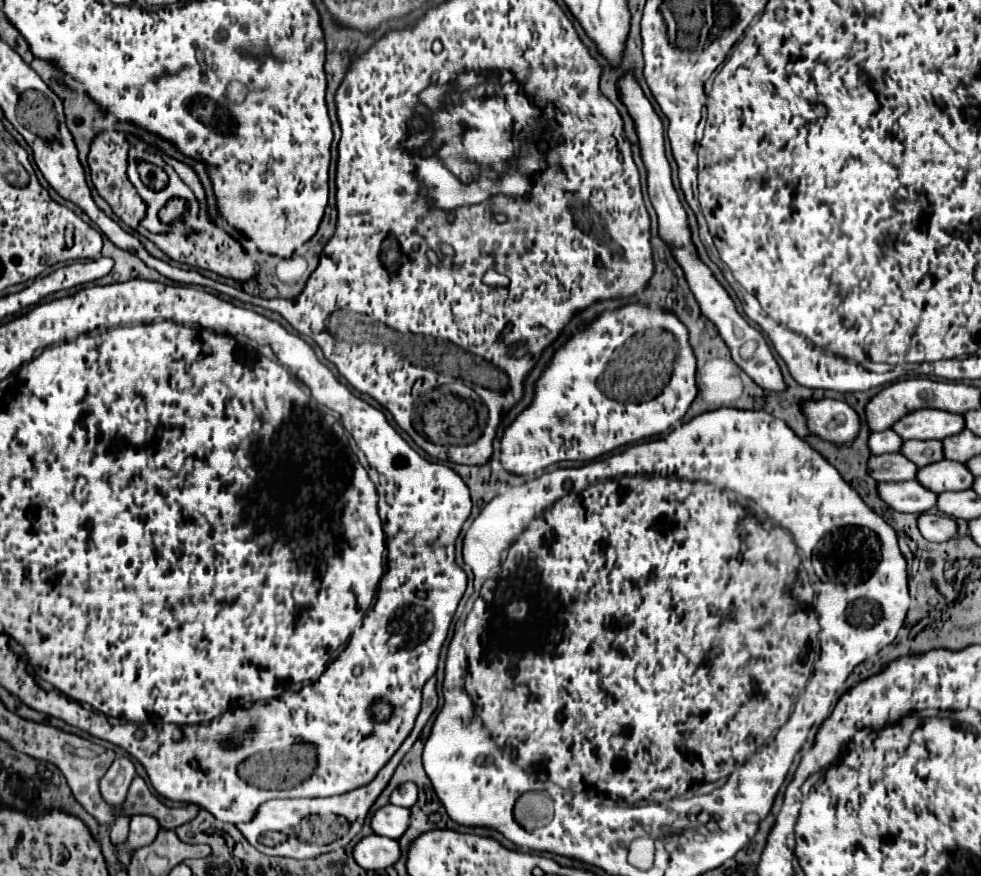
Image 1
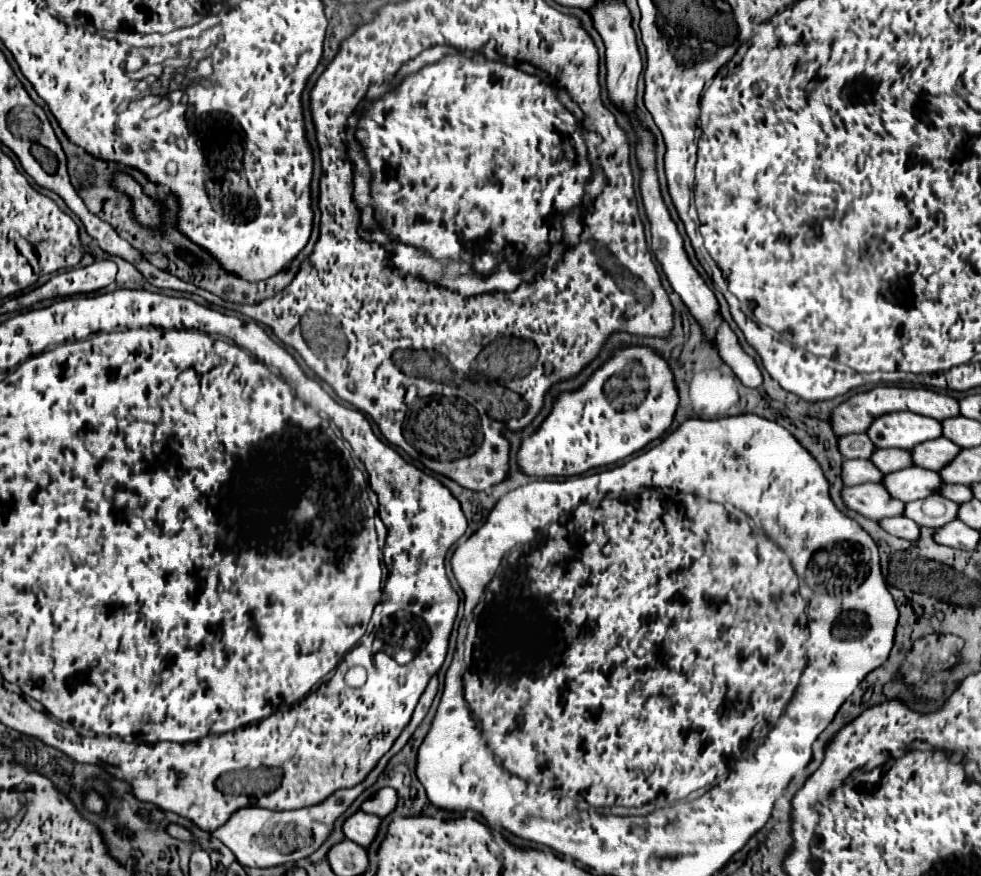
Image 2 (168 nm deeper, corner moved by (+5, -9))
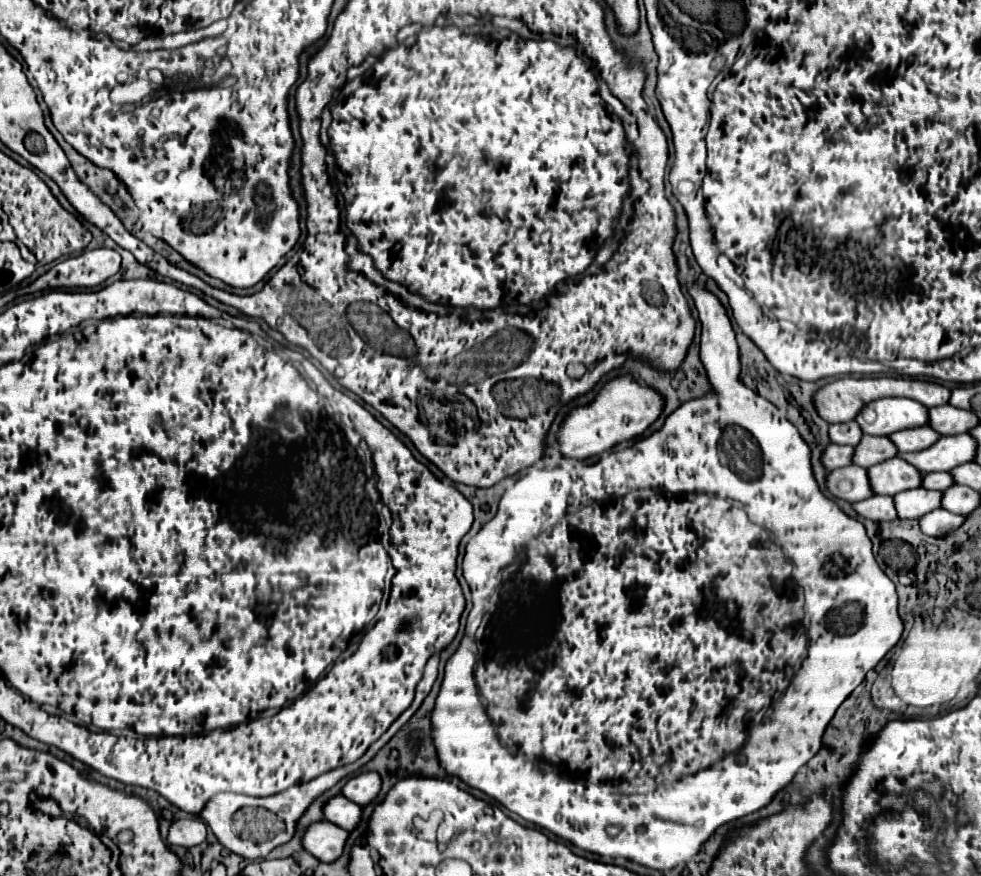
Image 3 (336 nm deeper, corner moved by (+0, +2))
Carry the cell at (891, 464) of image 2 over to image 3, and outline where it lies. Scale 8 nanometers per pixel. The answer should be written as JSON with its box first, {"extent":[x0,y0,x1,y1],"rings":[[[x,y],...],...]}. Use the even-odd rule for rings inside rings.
{"extent":[852,435,898,469],"rings":[[[864,435],[860,439],[860,443],[854,447],[854,455],[852,455],[852,463],[860,465],[864,469],[882,463],[886,459],[892,459],[898,451],[894,449],[894,443],[888,437],[872,437],[872,435]]]}

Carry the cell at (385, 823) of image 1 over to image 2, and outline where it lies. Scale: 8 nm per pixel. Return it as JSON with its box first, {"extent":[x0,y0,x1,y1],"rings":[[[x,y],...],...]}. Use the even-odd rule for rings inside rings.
{"extent":[343,812,381,846],"rings":[[[357,812],[351,818],[347,818],[343,824],[345,836],[361,846],[371,846],[379,828],[381,828],[381,818],[371,816],[367,812]]]}

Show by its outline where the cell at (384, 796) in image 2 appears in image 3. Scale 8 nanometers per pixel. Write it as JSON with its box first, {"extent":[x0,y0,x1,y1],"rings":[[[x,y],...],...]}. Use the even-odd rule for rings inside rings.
{"extent":[342,771,382,805],"rings":[[[366,771],[366,773],[360,773],[354,779],[350,779],[342,787],[342,795],[346,795],[350,801],[354,801],[358,805],[366,805],[378,795],[380,785],[382,785],[380,775],[374,771]]]}

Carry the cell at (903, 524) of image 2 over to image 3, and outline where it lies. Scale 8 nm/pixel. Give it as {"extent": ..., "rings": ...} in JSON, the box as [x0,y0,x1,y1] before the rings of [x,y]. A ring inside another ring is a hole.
{"extent":[852,495,898,521],"rings":[[[872,495],[864,501],[854,503],[852,507],[860,517],[866,517],[866,519],[872,519],[872,521],[892,521],[892,519],[898,517],[894,503],[892,503],[892,497]]]}

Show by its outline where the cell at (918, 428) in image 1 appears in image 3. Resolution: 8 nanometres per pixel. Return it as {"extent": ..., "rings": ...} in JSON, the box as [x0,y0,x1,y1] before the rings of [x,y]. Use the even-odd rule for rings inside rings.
{"extent":[856,397,926,435],"rings":[[[884,397],[866,403],[856,423],[864,435],[890,435],[894,431],[926,425],[926,407],[902,397]]]}

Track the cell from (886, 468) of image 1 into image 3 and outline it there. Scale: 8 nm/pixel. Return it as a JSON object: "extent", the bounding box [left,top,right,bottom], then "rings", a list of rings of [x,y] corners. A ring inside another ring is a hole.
{"extent":[820,443,854,471],"rings":[[[830,443],[830,445],[822,451],[820,461],[822,461],[822,465],[824,465],[828,471],[838,469],[838,467],[846,467],[846,465],[850,465],[850,453],[852,453],[852,451],[854,451],[854,447],[850,447],[850,445],[834,445],[834,443]]]}

